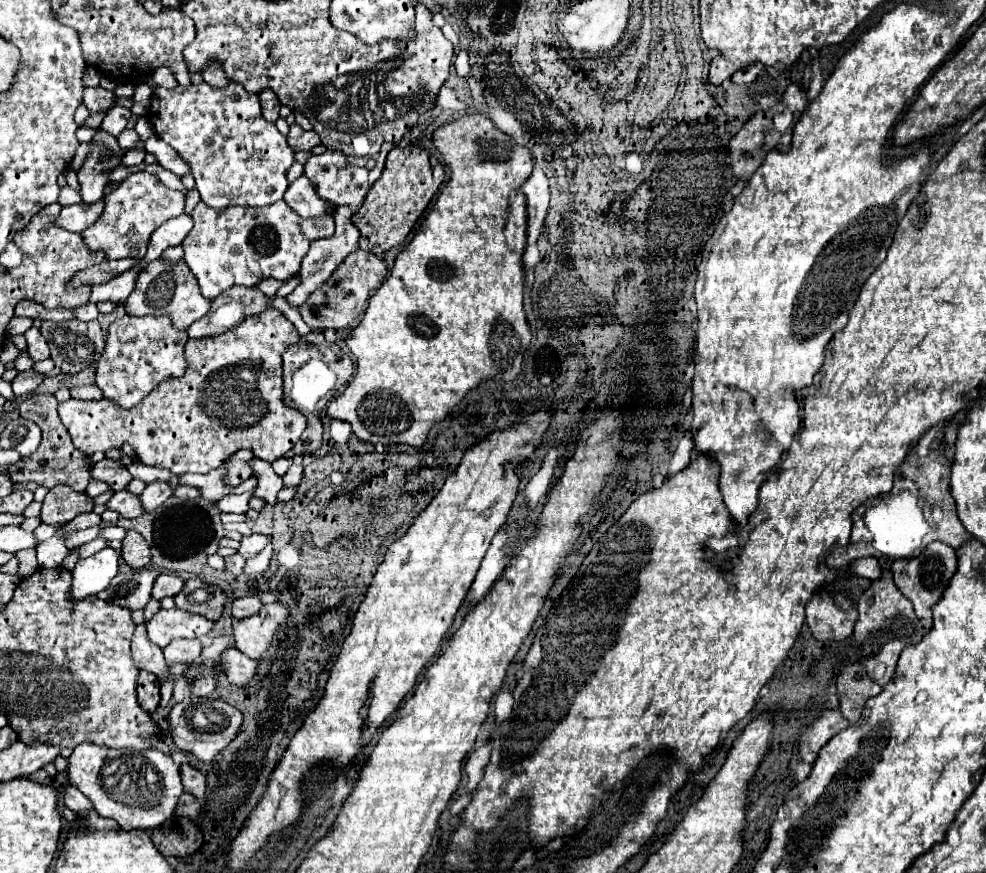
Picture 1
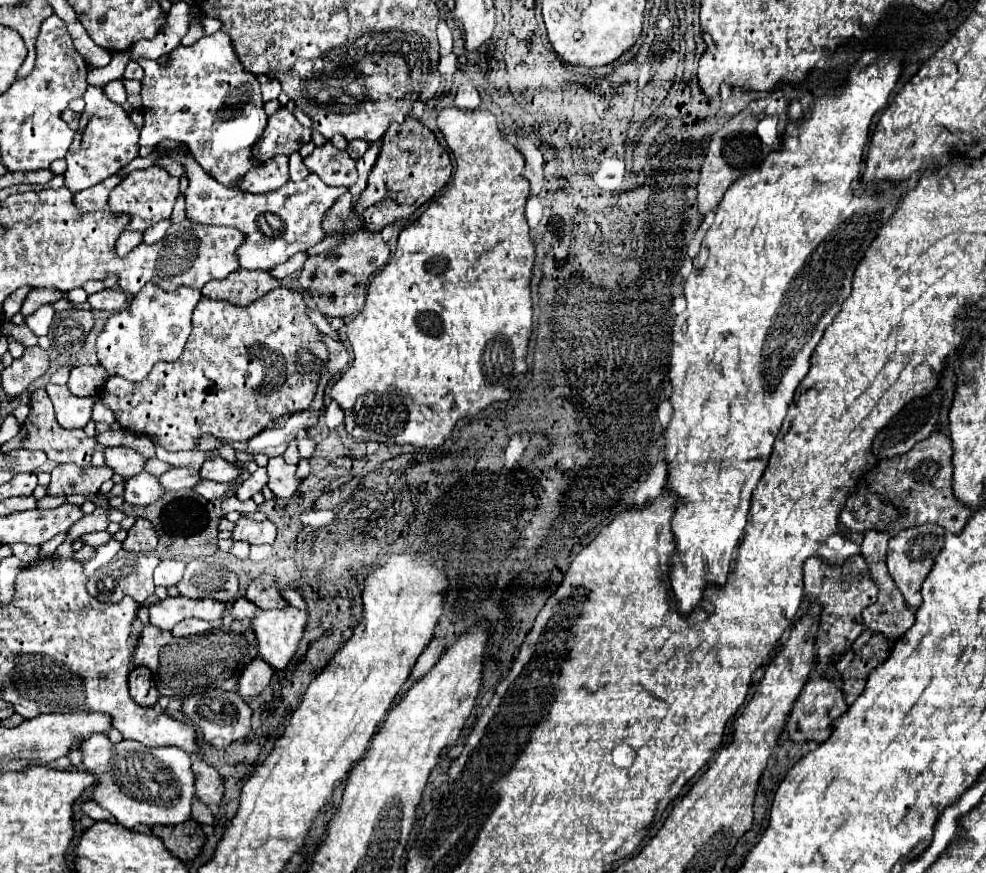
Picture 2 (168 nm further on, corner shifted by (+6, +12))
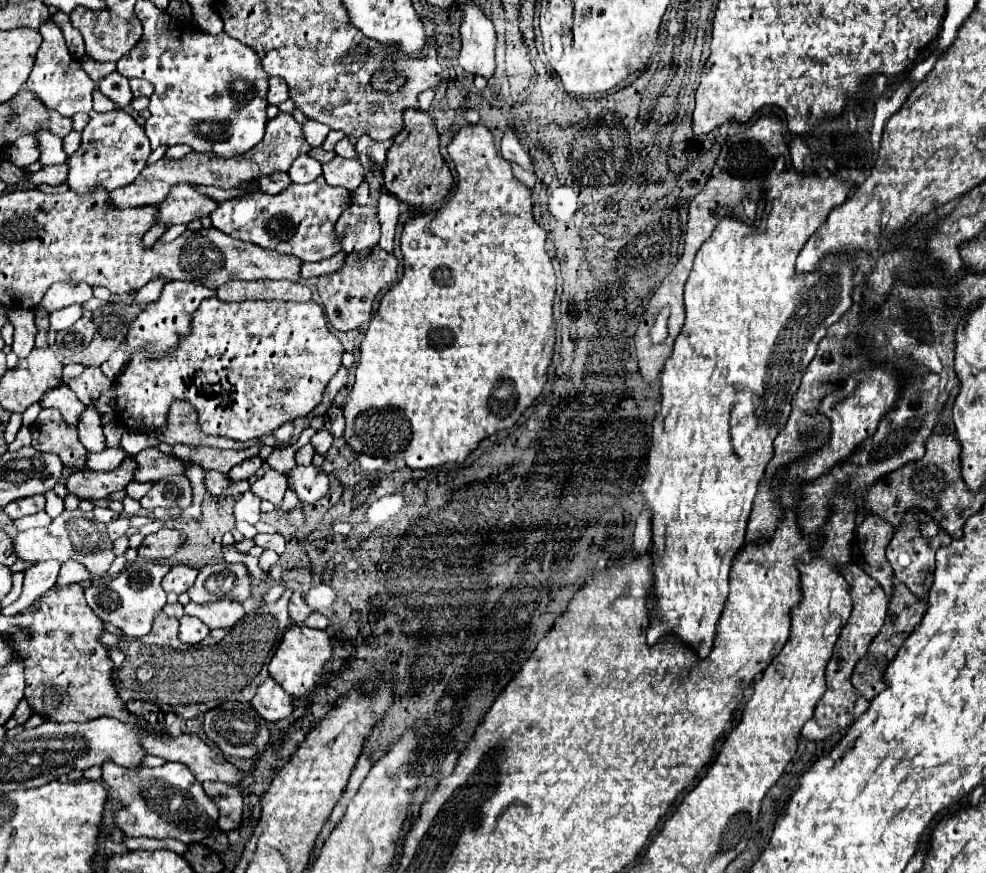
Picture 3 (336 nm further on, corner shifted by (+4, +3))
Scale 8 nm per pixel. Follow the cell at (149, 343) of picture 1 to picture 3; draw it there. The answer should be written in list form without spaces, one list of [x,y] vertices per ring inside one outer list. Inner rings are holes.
[[[172,281],[170,285],[166,285],[160,299],[156,303],[150,303],[146,307],[146,311],[142,311],[140,317],[130,325],[128,337],[124,341],[128,345],[128,355],[136,353],[144,345],[148,345],[150,357],[160,357],[160,355],[172,353],[176,349],[180,337],[186,335],[190,329],[190,315],[198,309],[202,299],[212,297],[212,295],[216,295],[216,291],[212,291],[200,283],[192,283],[192,281]]]

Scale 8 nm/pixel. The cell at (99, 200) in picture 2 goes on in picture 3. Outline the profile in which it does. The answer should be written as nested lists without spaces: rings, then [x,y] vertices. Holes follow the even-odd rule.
[[[278,113],[274,119],[266,123],[264,139],[256,147],[252,147],[248,153],[244,153],[244,157],[230,157],[228,161],[224,161],[224,157],[216,157],[212,153],[194,153],[194,151],[188,153],[184,159],[162,157],[158,159],[158,163],[148,165],[132,185],[114,189],[110,199],[116,209],[128,209],[128,207],[140,207],[140,205],[158,205],[160,201],[164,201],[164,197],[168,197],[168,191],[180,183],[234,189],[242,183],[270,175],[274,171],[288,171],[294,159],[308,151],[310,151],[310,145],[304,139],[302,125],[292,117],[292,113]]]

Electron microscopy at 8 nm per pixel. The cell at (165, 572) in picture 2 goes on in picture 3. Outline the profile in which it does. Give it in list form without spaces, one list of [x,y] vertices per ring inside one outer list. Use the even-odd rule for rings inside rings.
[[[176,565],[162,579],[162,587],[164,587],[166,593],[178,593],[178,595],[186,593],[194,585],[196,575],[198,575],[196,569],[184,567],[184,565]]]

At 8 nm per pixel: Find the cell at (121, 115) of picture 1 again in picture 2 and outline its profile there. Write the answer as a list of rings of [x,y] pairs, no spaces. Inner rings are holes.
[[[120,80],[108,82],[108,84],[104,86],[104,90],[106,90],[106,96],[108,96],[112,102],[116,102],[116,104],[124,104],[124,102],[126,102],[126,90],[124,90],[124,86],[122,86]]]

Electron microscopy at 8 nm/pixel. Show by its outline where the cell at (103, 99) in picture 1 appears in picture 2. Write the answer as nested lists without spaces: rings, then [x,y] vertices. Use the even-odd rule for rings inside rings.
[[[88,86],[84,100],[86,108],[80,116],[80,128],[74,134],[74,142],[66,154],[68,170],[64,172],[64,178],[70,192],[80,192],[98,184],[138,156],[138,130],[130,122],[126,110],[118,104],[112,104],[100,86]]]

